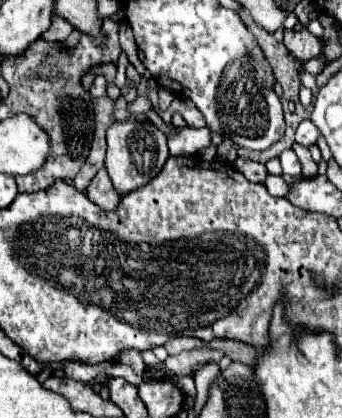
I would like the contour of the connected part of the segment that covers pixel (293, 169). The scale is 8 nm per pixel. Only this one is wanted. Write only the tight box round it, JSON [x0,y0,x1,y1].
[282,149,302,175]

